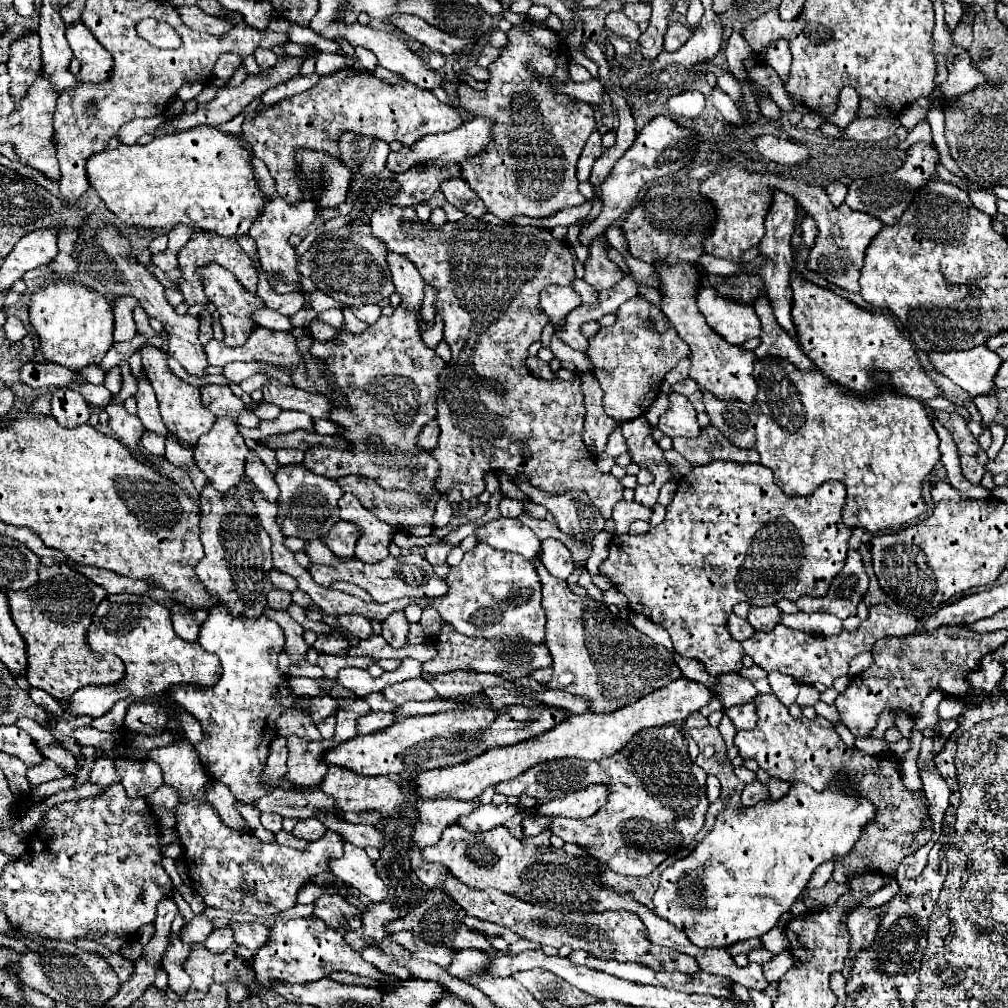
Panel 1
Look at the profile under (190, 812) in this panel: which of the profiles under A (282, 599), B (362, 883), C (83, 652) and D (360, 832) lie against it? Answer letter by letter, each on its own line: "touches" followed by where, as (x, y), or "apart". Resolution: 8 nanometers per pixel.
A: apart
B: touches (338, 857)
C: apart
D: touches (338, 833)

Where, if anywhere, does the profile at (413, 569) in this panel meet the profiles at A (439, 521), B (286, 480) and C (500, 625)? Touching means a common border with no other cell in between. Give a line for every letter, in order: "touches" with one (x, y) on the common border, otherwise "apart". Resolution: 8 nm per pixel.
A: apart
B: touches (325, 564)
C: touches (444, 595)

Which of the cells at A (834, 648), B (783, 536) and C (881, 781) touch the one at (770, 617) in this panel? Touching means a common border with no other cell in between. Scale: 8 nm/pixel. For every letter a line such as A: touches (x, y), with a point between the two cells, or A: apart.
A: touches (770, 631)
B: touches (763, 606)
C: apart

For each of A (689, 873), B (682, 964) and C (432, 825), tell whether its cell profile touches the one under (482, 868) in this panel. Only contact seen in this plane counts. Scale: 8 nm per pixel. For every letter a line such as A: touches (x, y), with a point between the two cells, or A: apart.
A: touches (684, 933)
B: touches (560, 909)
C: touches (439, 838)

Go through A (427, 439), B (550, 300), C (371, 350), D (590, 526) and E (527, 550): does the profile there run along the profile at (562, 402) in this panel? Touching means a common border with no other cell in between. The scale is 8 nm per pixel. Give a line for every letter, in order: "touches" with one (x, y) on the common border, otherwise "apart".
A: touches (439, 434)
B: touches (539, 294)
C: touches (438, 391)
D: touches (562, 493)
E: apart

